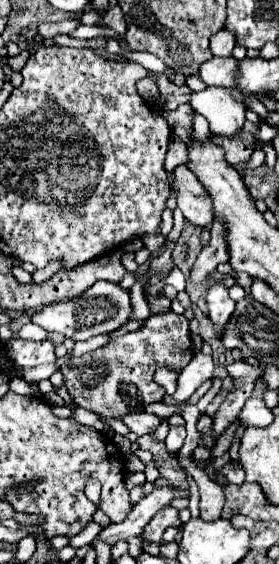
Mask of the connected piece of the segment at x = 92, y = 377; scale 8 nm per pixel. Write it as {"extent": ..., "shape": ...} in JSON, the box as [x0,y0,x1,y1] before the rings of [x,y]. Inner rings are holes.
{"extent":[60,312,194,418],"shape":[[[164,312],[154,314],[146,324],[130,334],[124,334],[106,346],[82,354],[80,358],[72,356],[62,364],[60,372],[64,374],[64,384],[74,398],[76,406],[82,406],[102,418],[126,416],[128,412],[144,412],[144,406],[152,402],[162,402],[166,390],[154,382],[158,368],[168,368],[180,374],[194,356],[194,344],[188,330],[188,320],[182,314]]]}

